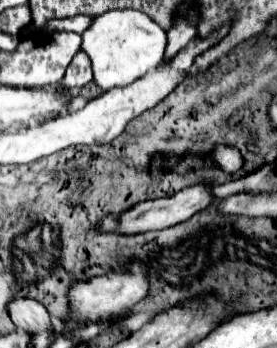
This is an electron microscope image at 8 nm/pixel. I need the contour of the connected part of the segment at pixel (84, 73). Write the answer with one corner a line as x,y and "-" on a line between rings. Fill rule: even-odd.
78,51
78,55
74,57
74,61
68,65
66,75
60,83
60,91
68,93
74,89
80,89
84,85
88,85
92,81
92,69
90,69
90,59
86,53

